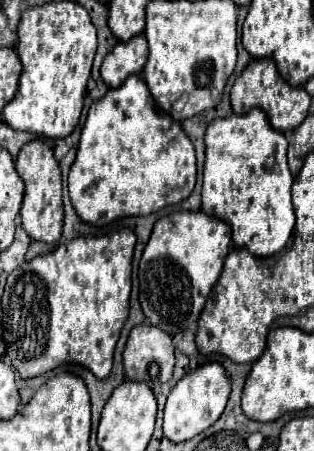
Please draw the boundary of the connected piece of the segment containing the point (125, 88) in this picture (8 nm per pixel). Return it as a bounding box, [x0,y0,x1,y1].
[69,75,195,223]

